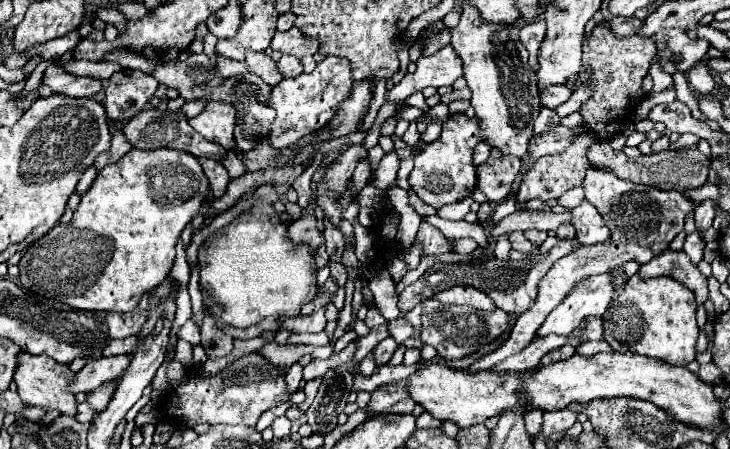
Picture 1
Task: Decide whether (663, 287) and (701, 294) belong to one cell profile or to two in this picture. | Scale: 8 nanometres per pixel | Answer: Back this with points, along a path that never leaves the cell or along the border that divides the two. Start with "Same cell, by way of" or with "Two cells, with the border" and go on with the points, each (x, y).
Two cells, with the border (638, 273), (641, 279), (667, 276), (681, 282), (694, 293), (697, 305)

